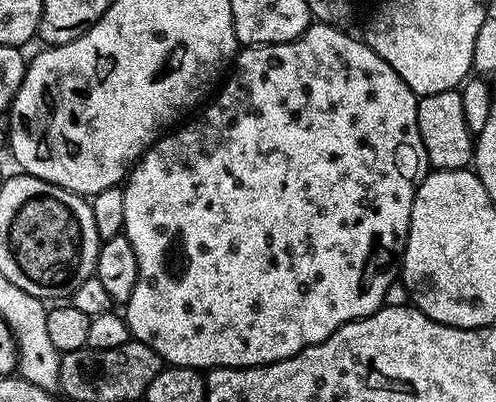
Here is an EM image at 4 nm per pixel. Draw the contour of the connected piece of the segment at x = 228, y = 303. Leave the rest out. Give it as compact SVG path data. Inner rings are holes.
M316 21L308 26L298 38L289 43L271 43L265 47L244 47L231 64L230 74L223 80L224 88L221 91L219 88L215 92L211 102L195 116L197 119L193 123L185 122L183 125L161 134L160 138L137 159L136 166L127 176L126 182L123 184L126 197L126 221L122 233L130 241L130 245L134 245L134 257L138 257L138 285L134 285L134 293L130 293L130 301L126 305L128 329L135 342L150 345L150 349L154 349L154 353L158 353L165 364L173 367L211 369L214 367L265 367L267 363L277 363L288 359L291 355L296 355L302 349L324 342L326 337L330 337L342 325L352 323L355 319L365 319L367 315L372 315L380 310L384 306L386 289L390 289L390 285L397 282L398 268L401 266L404 246L408 240L410 213L414 205L416 190L420 188L424 176L430 171L426 149L422 145L422 137L418 133L418 109L416 108L418 97L409 89L406 81L402 81L402 77L398 77L398 73L394 73L394 69L390 69L390 65L386 61L382 61L382 57L378 57L378 53L374 53L374 49L368 47L363 38L355 39L354 36L347 35L346 32L340 30L344 29L331 23Z

